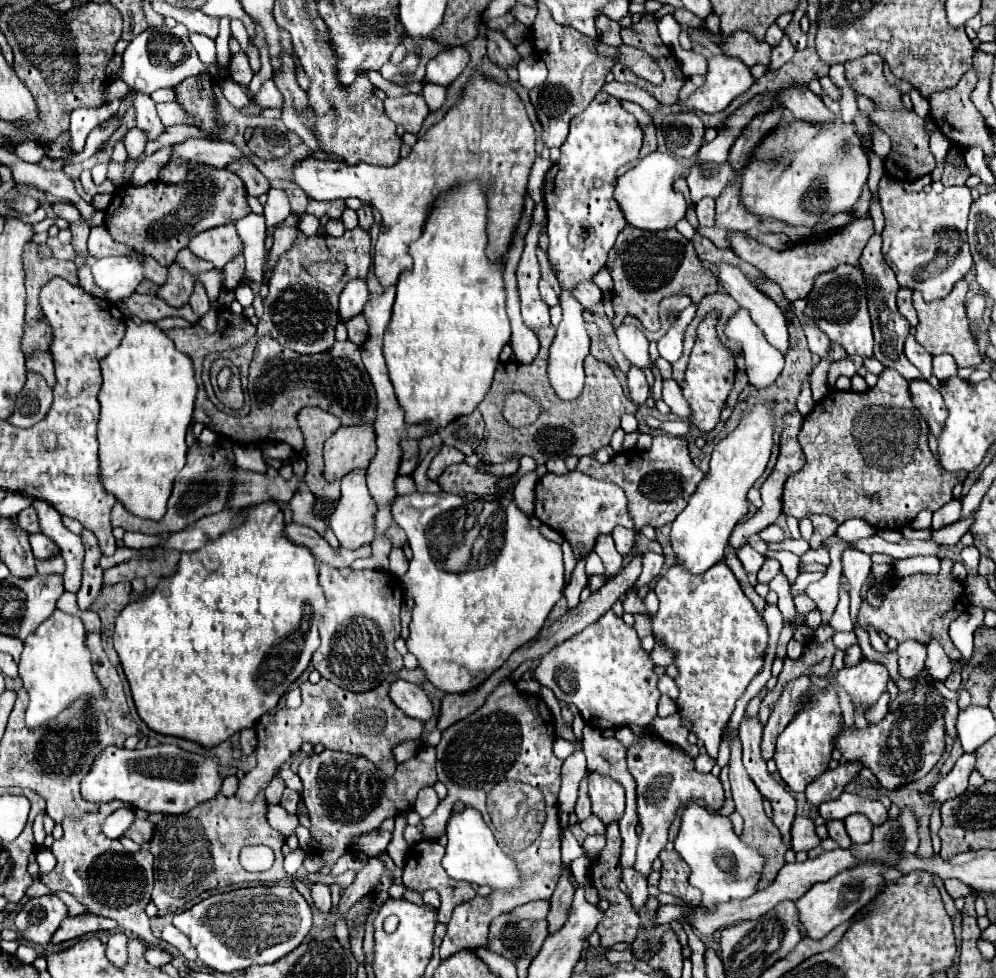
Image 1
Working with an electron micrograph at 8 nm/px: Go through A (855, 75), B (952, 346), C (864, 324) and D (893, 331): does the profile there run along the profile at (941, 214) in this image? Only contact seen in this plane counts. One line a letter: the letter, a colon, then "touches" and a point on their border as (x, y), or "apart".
A: touches (894, 178)
B: touches (937, 298)
C: apart
D: touches (887, 262)

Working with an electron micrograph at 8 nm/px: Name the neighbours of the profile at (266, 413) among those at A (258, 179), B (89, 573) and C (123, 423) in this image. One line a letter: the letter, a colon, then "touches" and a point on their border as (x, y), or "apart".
A: apart
B: apart
C: touches (194, 401)

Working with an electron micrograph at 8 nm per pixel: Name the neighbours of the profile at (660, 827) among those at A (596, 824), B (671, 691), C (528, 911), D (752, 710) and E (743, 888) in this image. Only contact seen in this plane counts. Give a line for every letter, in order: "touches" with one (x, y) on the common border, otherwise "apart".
A: apart
B: apart
C: apart
D: apart
E: touches (701, 804)

